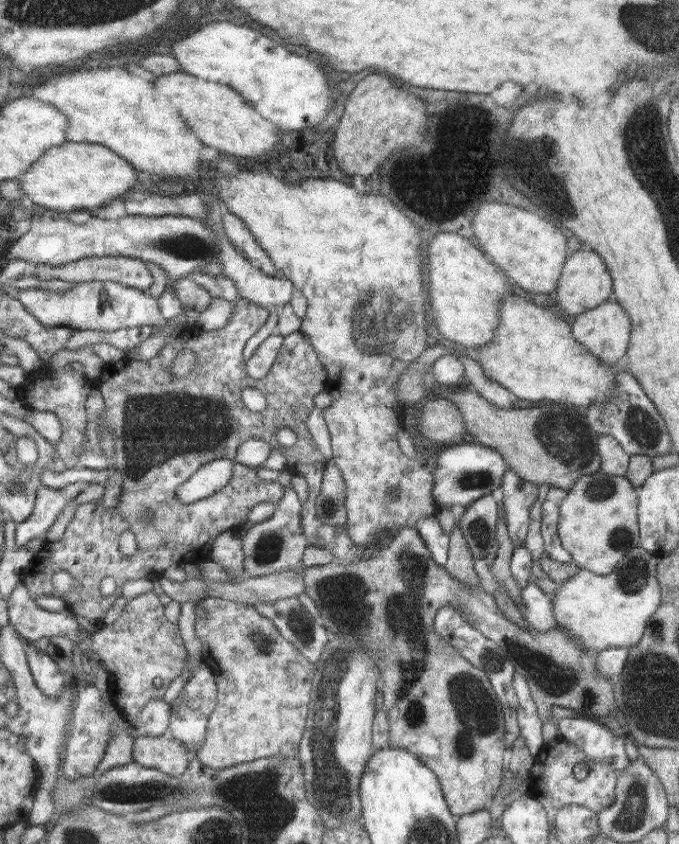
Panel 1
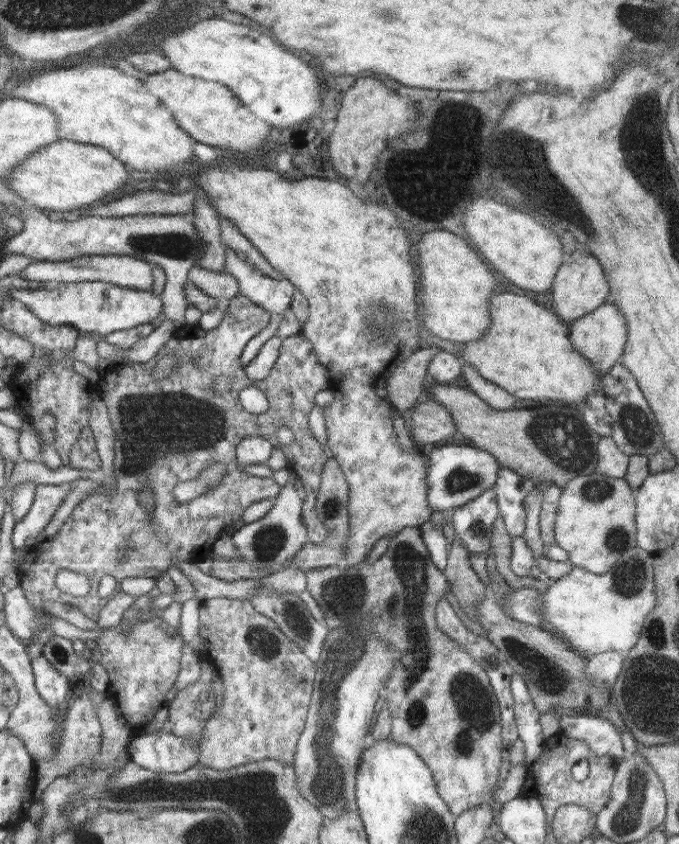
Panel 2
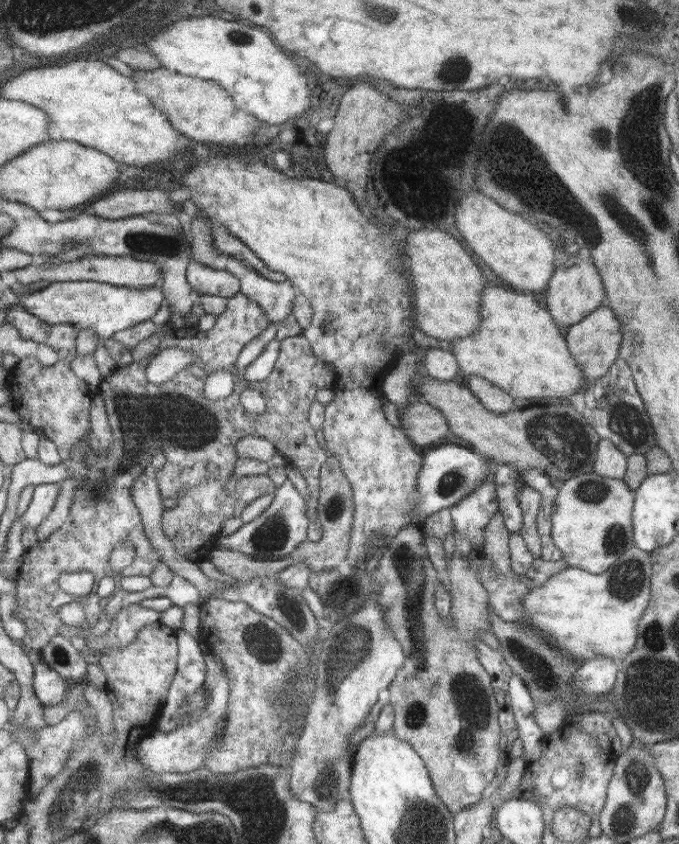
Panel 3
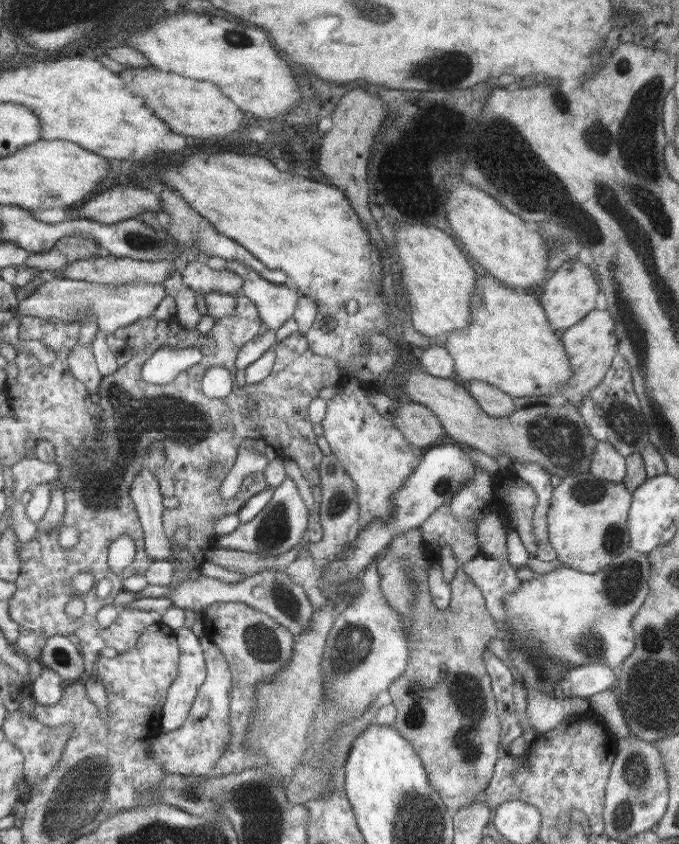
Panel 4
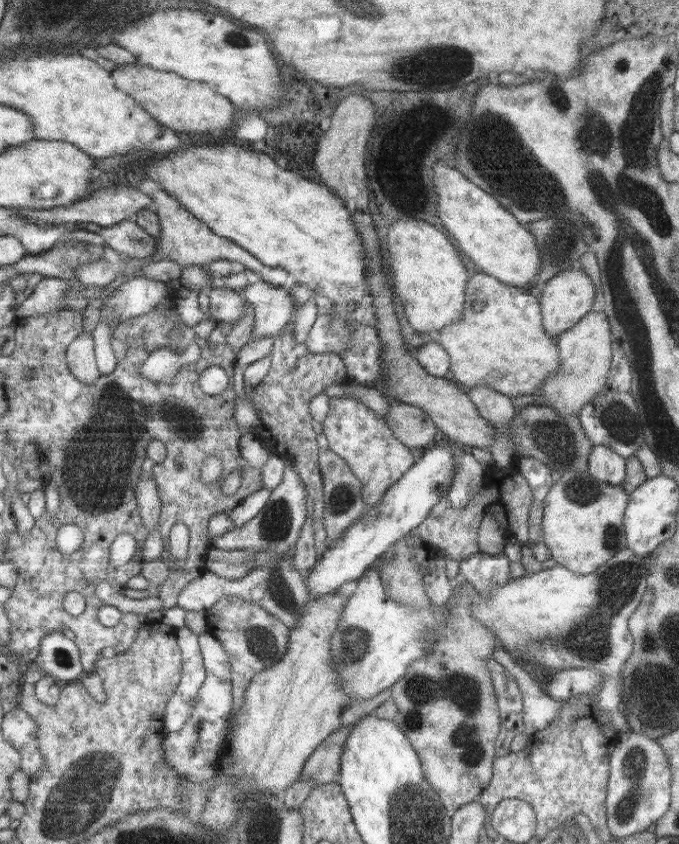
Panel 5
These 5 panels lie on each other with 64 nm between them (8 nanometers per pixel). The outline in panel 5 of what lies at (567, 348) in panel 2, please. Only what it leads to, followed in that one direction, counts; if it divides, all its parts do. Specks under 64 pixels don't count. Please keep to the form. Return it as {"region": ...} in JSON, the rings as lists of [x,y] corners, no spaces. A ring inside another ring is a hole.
{"region":[[[475,272],[475,274],[471,274],[471,278],[467,282],[465,300],[467,300],[465,316],[459,322],[449,324],[449,326],[441,328],[439,332],[433,332],[433,336],[437,338],[435,342],[439,342],[441,348],[445,348],[445,352],[449,352],[453,358],[459,358],[455,354],[461,354],[461,358],[465,358],[463,354],[467,354],[471,358],[465,358],[465,362],[477,362],[477,368],[471,364],[463,364],[461,370],[459,368],[453,370],[455,380],[459,380],[467,386],[495,388],[497,392],[503,392],[511,398],[529,396],[529,394],[535,398],[541,396],[541,388],[543,388],[545,380],[561,370],[561,354],[557,348],[557,336],[551,336],[543,328],[543,314],[541,314],[541,302],[537,298],[537,292],[525,290],[525,288],[515,288],[515,286],[509,286],[509,284],[497,280],[495,276]]]}

